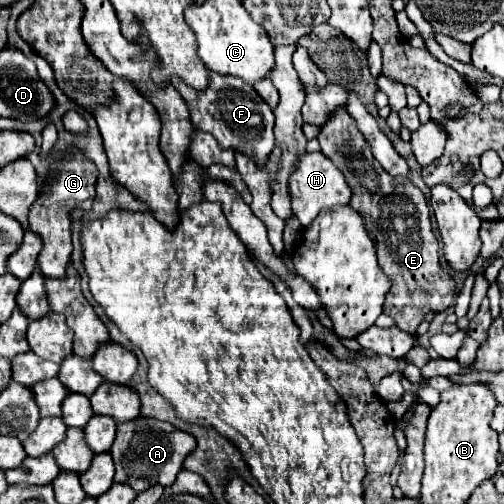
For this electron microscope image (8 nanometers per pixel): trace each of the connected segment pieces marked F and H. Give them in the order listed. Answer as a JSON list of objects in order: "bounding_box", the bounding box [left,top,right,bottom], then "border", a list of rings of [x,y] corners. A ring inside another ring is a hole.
[{"bounding_box":[170,73,274,163],"border":[[[210,73],[210,83],[204,91],[186,87],[180,77],[172,77],[170,83],[184,97],[190,111],[190,121],[196,129],[214,135],[224,149],[238,149],[250,155],[256,163],[266,161],[266,155],[274,147],[274,113],[252,85],[246,85],[240,77],[220,73]]]},{"bounding_box":[288,153,352,227],"border":[[[306,153],[300,159],[298,169],[288,179],[288,189],[292,195],[292,211],[304,227],[310,225],[322,209],[346,205],[350,203],[350,197],[352,197],[352,191],[348,183],[342,179],[342,173],[322,153]]]}]

